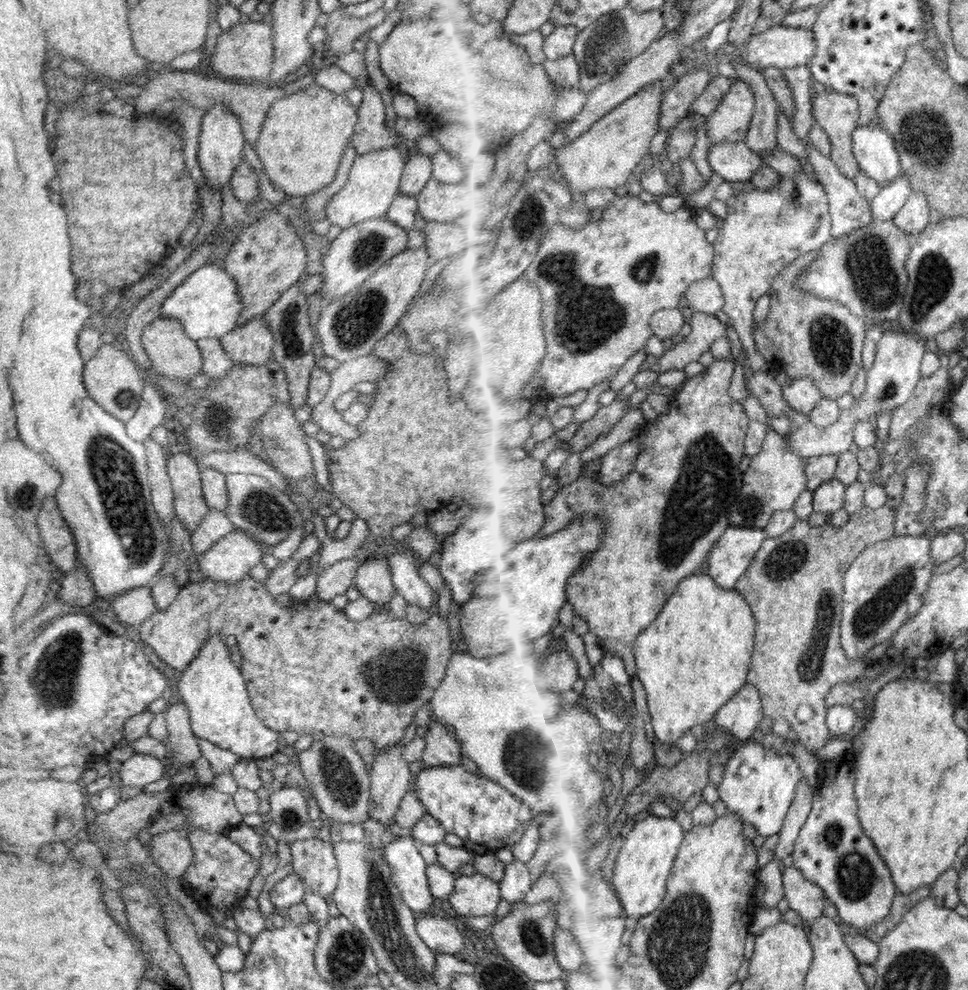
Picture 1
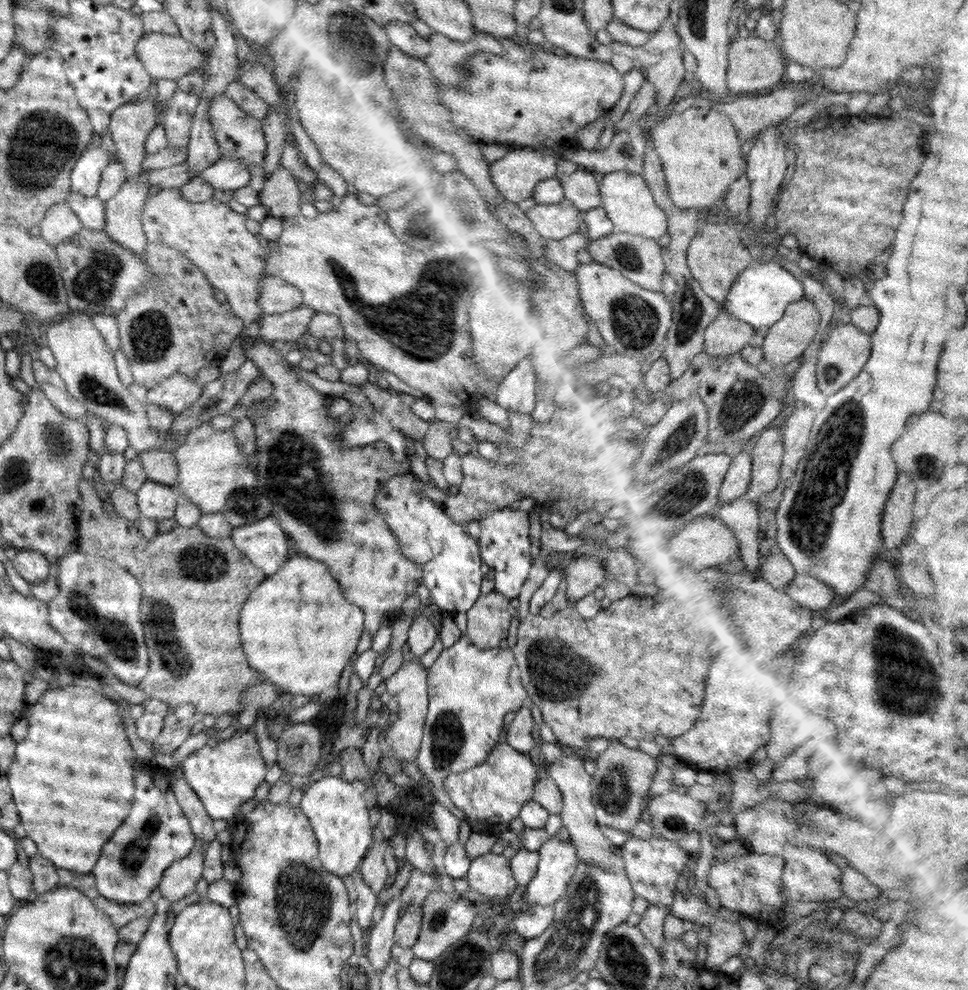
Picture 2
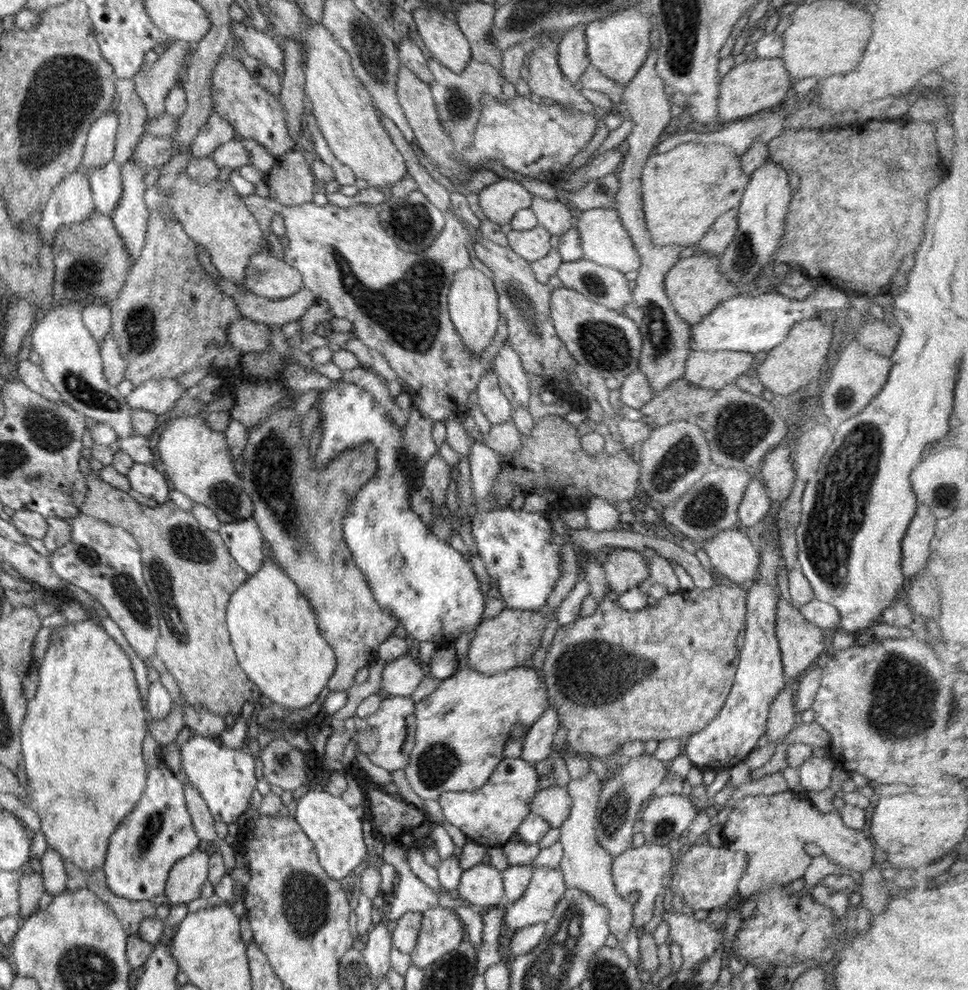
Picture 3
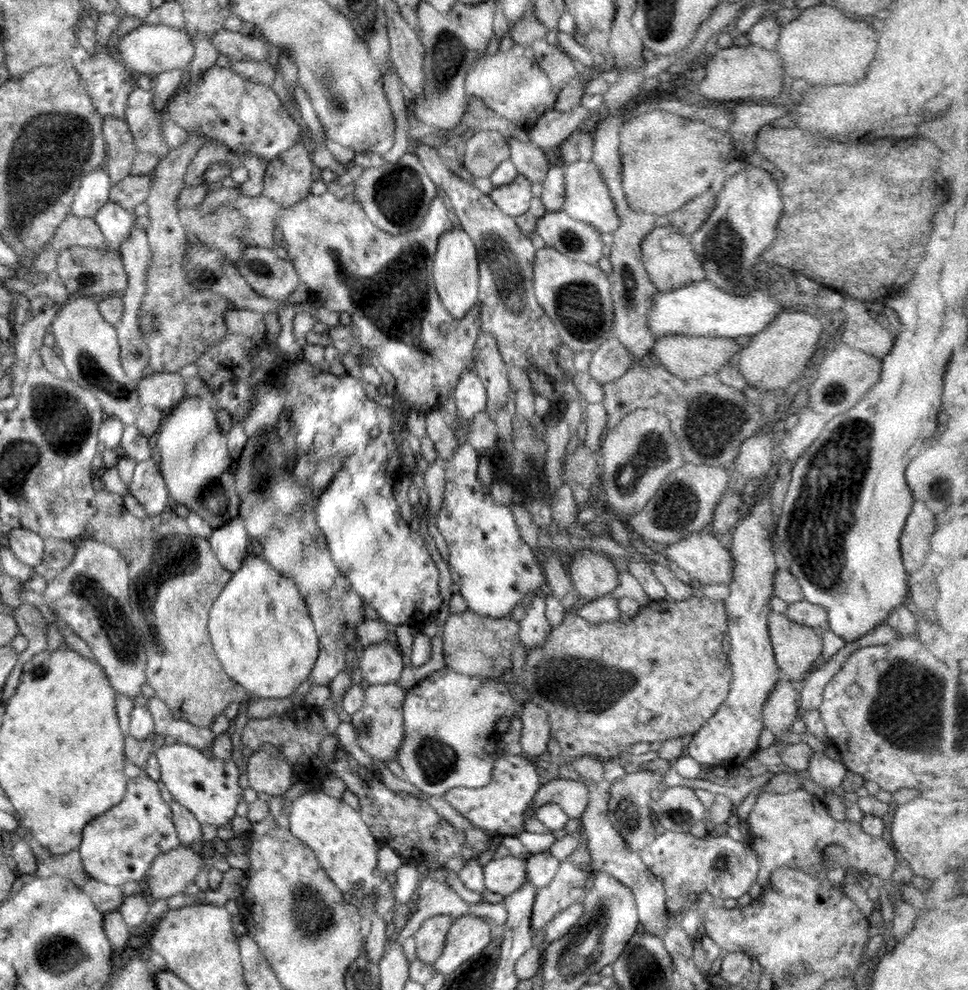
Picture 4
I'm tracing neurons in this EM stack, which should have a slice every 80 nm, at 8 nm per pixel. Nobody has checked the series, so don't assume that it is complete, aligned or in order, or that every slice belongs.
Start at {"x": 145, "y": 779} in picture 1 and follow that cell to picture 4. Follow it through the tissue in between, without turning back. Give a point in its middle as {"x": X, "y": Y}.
{"x": 832, "y": 774}

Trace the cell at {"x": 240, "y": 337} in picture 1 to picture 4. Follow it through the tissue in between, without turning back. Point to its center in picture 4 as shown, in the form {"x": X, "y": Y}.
{"x": 689, "y": 357}

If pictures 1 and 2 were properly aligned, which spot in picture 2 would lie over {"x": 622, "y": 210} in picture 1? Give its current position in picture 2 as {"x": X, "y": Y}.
{"x": 361, "y": 218}

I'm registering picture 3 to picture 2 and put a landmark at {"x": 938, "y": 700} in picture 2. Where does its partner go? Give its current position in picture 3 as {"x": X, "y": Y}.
{"x": 931, "y": 712}

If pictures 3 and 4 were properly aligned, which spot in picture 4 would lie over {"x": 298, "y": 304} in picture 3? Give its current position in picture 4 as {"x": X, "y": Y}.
{"x": 294, "y": 299}

